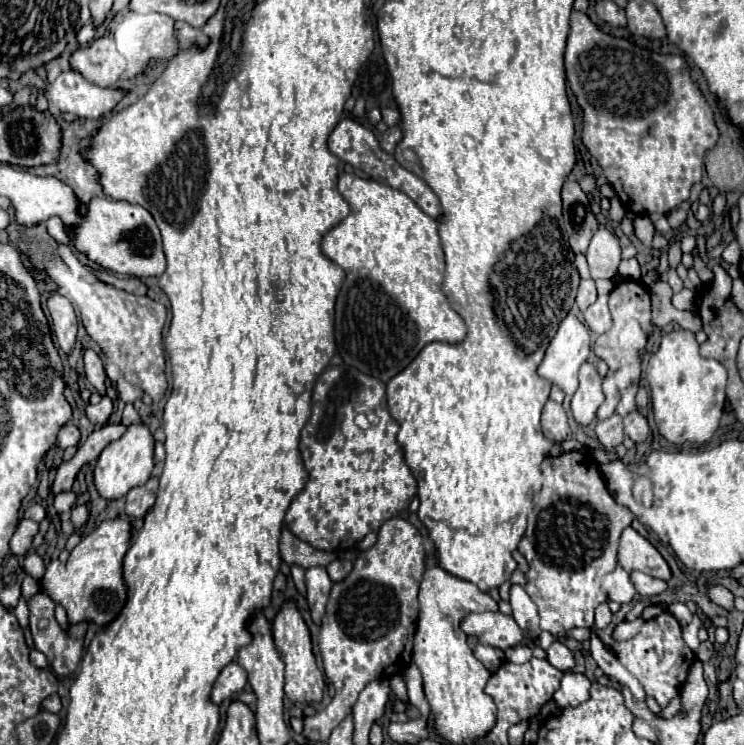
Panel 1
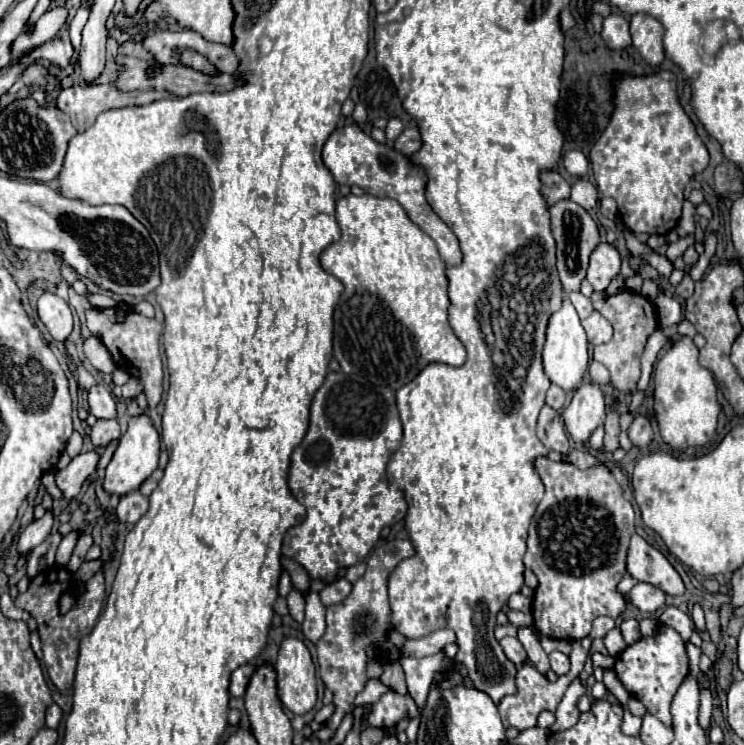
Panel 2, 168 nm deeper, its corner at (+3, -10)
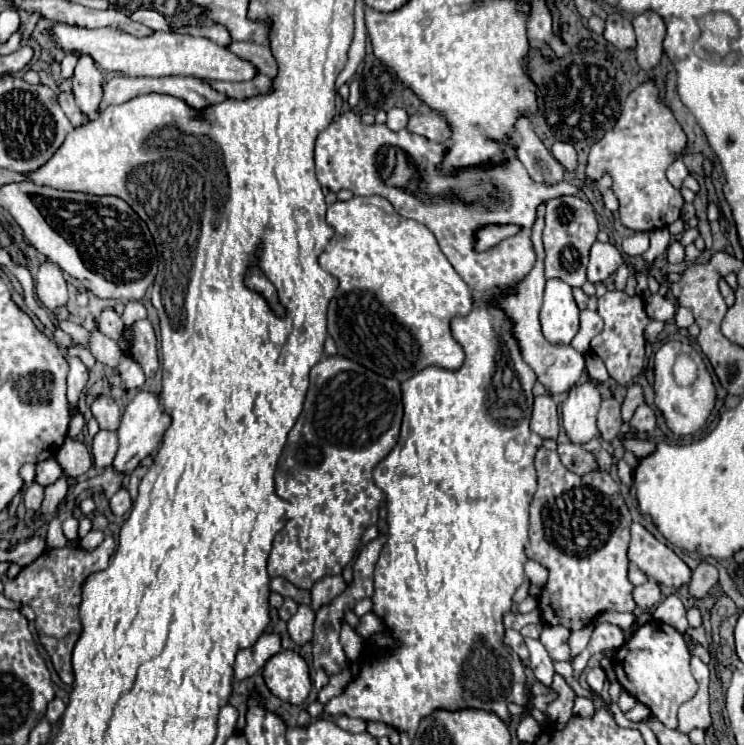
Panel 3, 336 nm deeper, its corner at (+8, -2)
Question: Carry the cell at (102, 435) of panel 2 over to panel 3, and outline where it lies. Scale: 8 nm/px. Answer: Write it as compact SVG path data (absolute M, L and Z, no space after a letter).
M99 430L99 434L93 438L93 458L99 468L107 468L113 464L113 458L117 454L117 432Z

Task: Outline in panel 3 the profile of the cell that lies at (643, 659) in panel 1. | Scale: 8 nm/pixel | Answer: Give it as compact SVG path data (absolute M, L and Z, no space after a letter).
M647 622L617 650L611 664L617 680L631 696L645 704L667 728L677 728L677 708L691 700L699 688L691 676L689 660L689 646L681 632L663 622Z

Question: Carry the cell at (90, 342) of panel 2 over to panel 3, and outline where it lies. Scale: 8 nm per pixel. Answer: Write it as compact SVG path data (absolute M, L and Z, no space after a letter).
M69 320L59 322L59 327L69 334L78 345L89 346L89 331L84 327L72 324Z

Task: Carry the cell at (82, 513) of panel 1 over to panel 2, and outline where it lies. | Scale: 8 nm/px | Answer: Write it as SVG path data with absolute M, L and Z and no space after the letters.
M72 530L68 536L62 538L60 546L58 546L58 552L56 552L56 566L66 566L66 562L70 560L70 554L76 546L76 540L78 540L78 532Z

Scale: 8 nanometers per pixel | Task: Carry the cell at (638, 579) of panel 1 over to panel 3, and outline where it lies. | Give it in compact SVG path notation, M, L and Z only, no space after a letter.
M649 580L649 582L645 582L643 586L637 586L635 592L633 592L633 598L635 598L637 606L643 608L643 610L647 610L647 608L659 604L659 602L661 602L659 584L653 582L653 580Z

